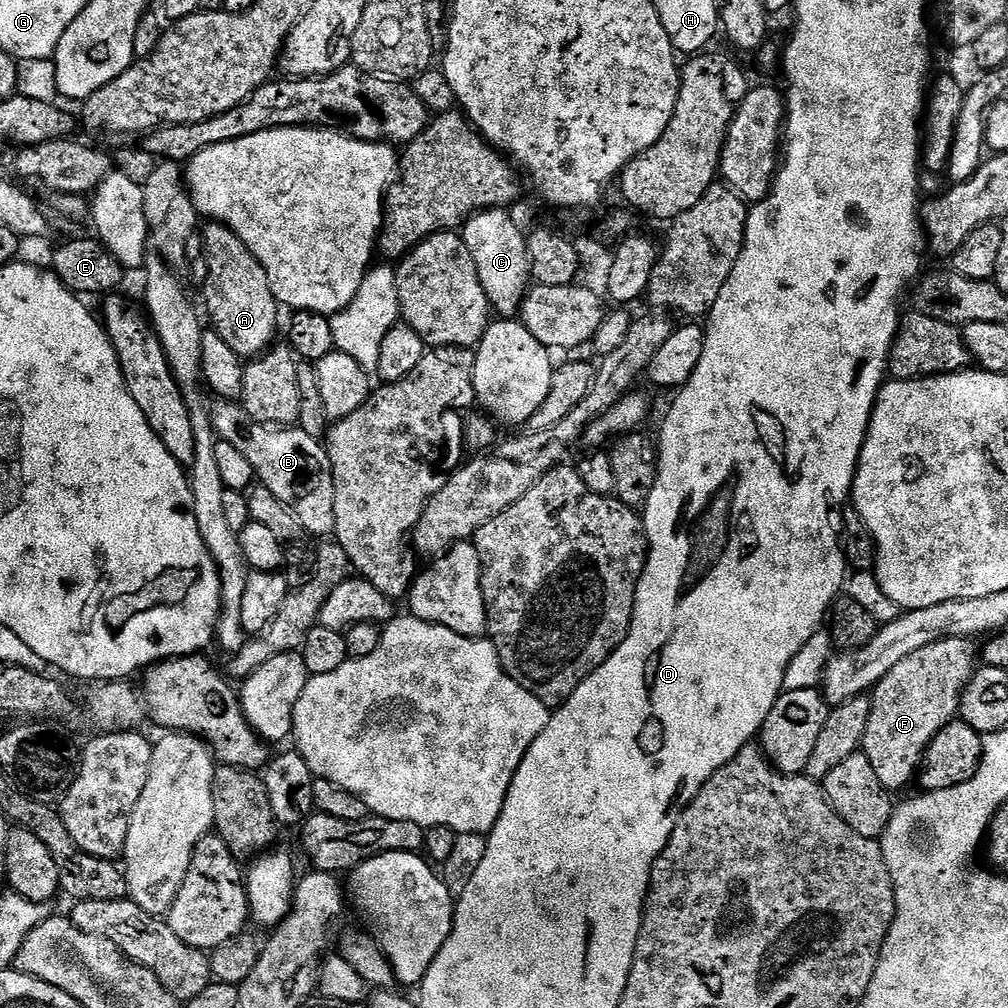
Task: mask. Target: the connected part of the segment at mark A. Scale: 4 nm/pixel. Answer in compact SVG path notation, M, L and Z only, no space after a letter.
M215 222L205 225L204 260L208 263L208 285L204 288L204 296L208 299L211 327L234 354L255 358L268 350L276 336L278 305L270 290L268 275L234 230Z

